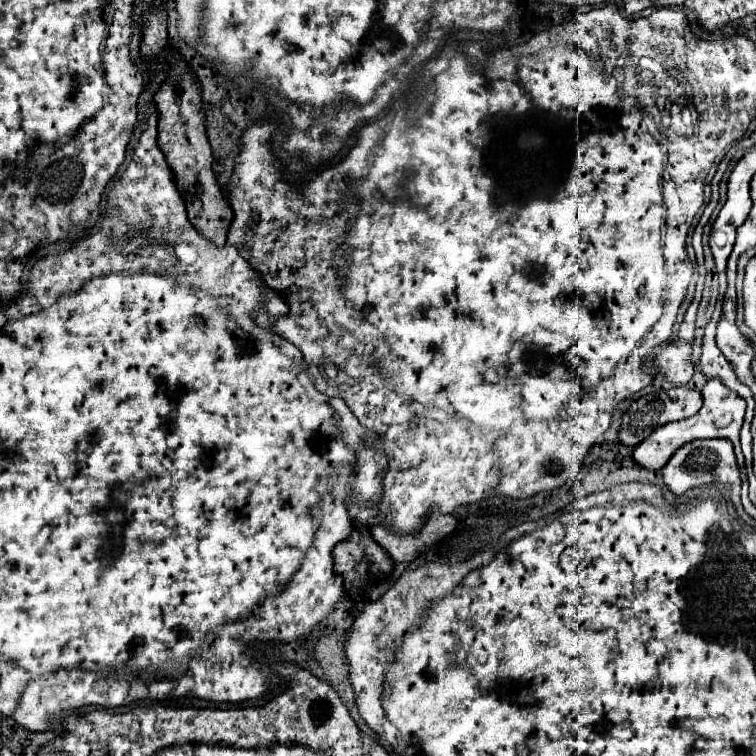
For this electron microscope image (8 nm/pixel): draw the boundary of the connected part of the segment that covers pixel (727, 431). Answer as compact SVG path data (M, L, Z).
M709 379L701 393L705 393L705 397L703 397L703 407L699 409L699 413L695 413L691 419L667 423L667 427L655 429L643 443L639 443L639 447L633 449L633 461L639 467L643 467L647 471L659 471L659 469L663 469L667 465L671 455L679 447L683 447L685 443L695 441L695 439L719 439L719 437L725 437L735 447L737 465L739 465L741 475L743 475L743 455L741 455L741 447L739 447L739 431L741 431L741 425L743 425L745 401L737 393L733 393L725 385L721 385L719 379Z

